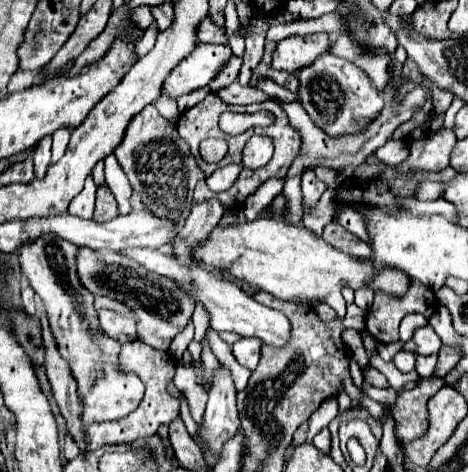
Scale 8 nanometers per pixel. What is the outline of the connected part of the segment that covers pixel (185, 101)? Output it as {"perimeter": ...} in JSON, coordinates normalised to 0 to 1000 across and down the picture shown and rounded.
{"perimeter":[[[438,182],[408,197],[391,201],[378,210],[378,222],[387,237],[395,237],[404,229],[410,229],[417,220],[436,212],[436,208],[449,197],[447,184]]]}

